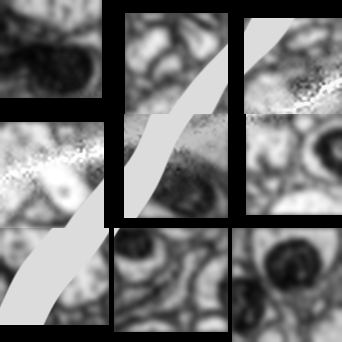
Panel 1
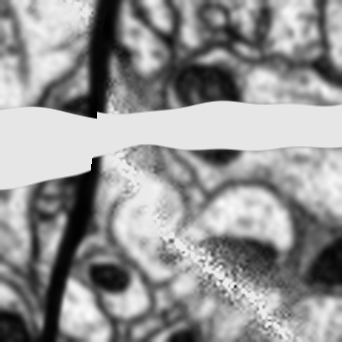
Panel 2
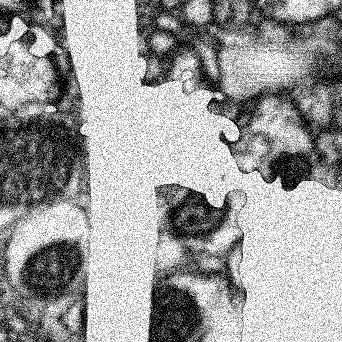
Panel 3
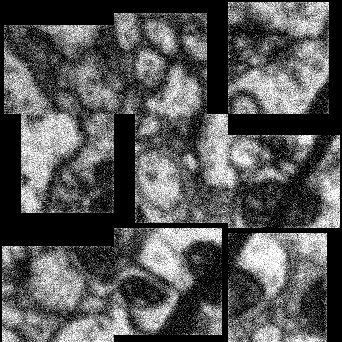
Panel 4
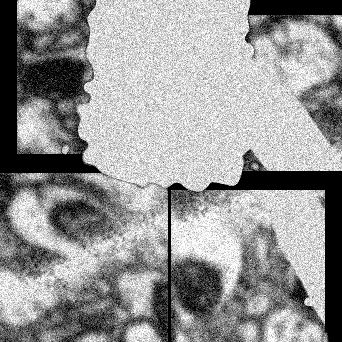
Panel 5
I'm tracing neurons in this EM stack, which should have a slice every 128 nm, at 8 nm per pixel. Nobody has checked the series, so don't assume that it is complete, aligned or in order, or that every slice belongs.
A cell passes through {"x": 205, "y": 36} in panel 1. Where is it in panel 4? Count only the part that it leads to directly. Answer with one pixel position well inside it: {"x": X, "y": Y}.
{"x": 246, "y": 151}

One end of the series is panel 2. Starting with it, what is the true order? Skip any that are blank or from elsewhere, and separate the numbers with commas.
2, 4, 3, 5, 1

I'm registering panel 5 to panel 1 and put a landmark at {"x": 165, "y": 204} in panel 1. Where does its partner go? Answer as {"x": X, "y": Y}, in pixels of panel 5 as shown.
{"x": 55, "y": 230}

